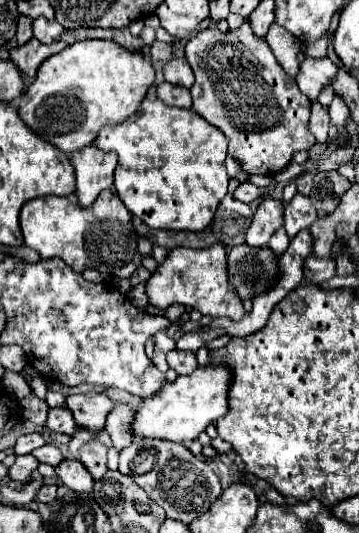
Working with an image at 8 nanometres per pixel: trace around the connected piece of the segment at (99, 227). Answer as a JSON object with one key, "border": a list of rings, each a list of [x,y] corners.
{"border":[[[112,188],[104,190],[90,208],[82,208],[76,194],[34,198],[22,206],[20,226],[28,248],[36,250],[44,260],[64,260],[74,272],[94,268],[104,274],[114,274],[118,268],[132,262],[138,246],[132,214]]]}

